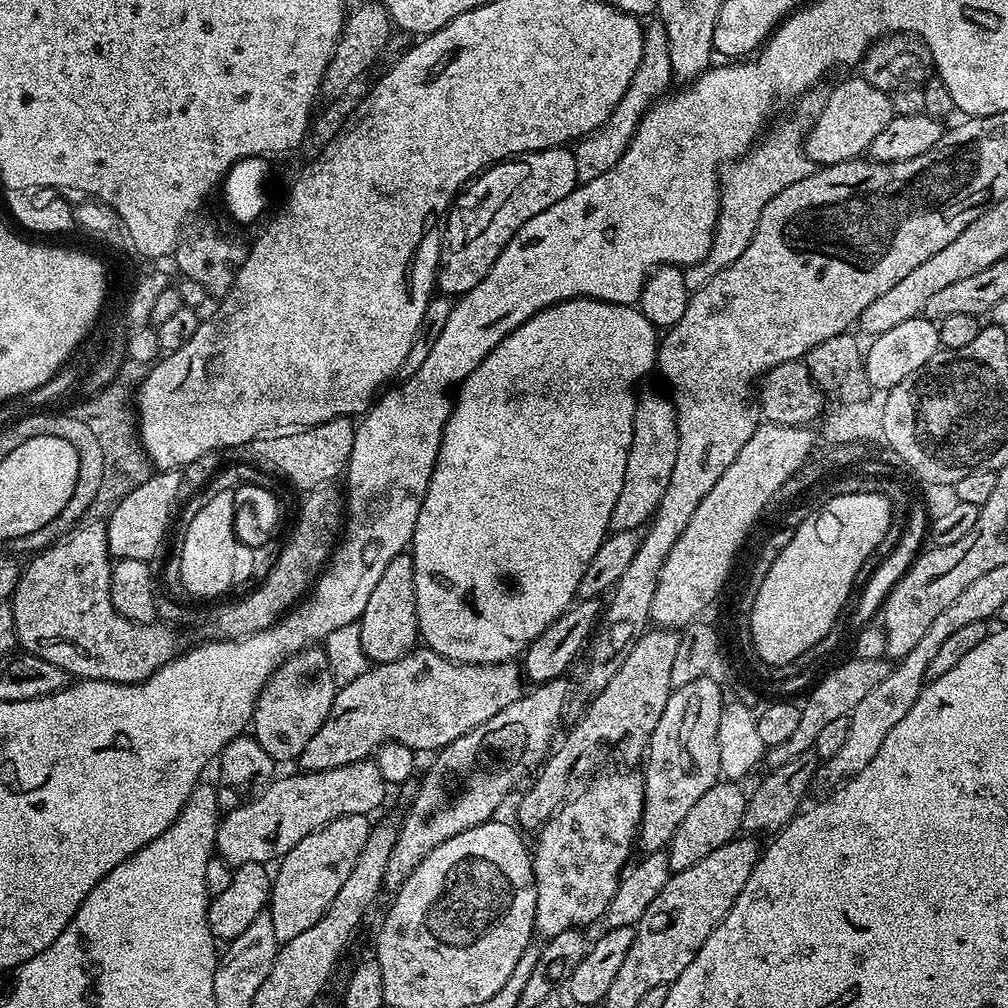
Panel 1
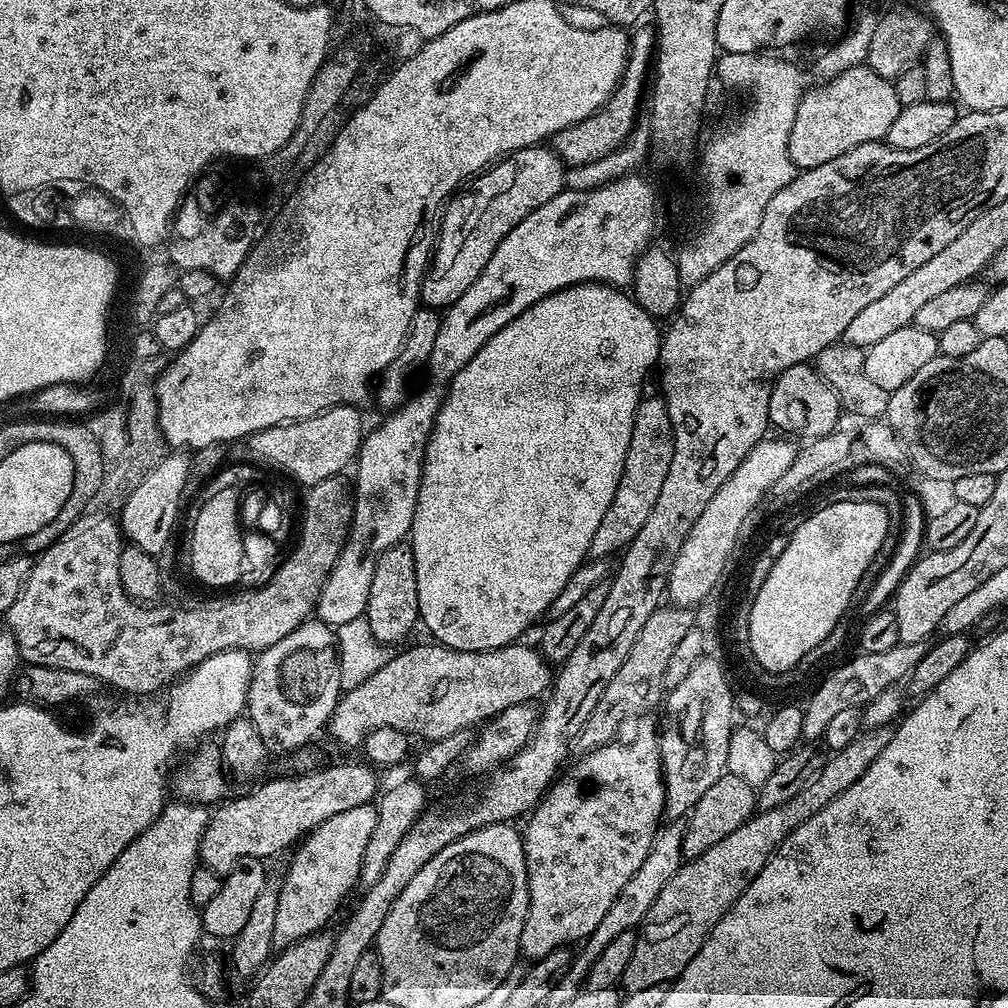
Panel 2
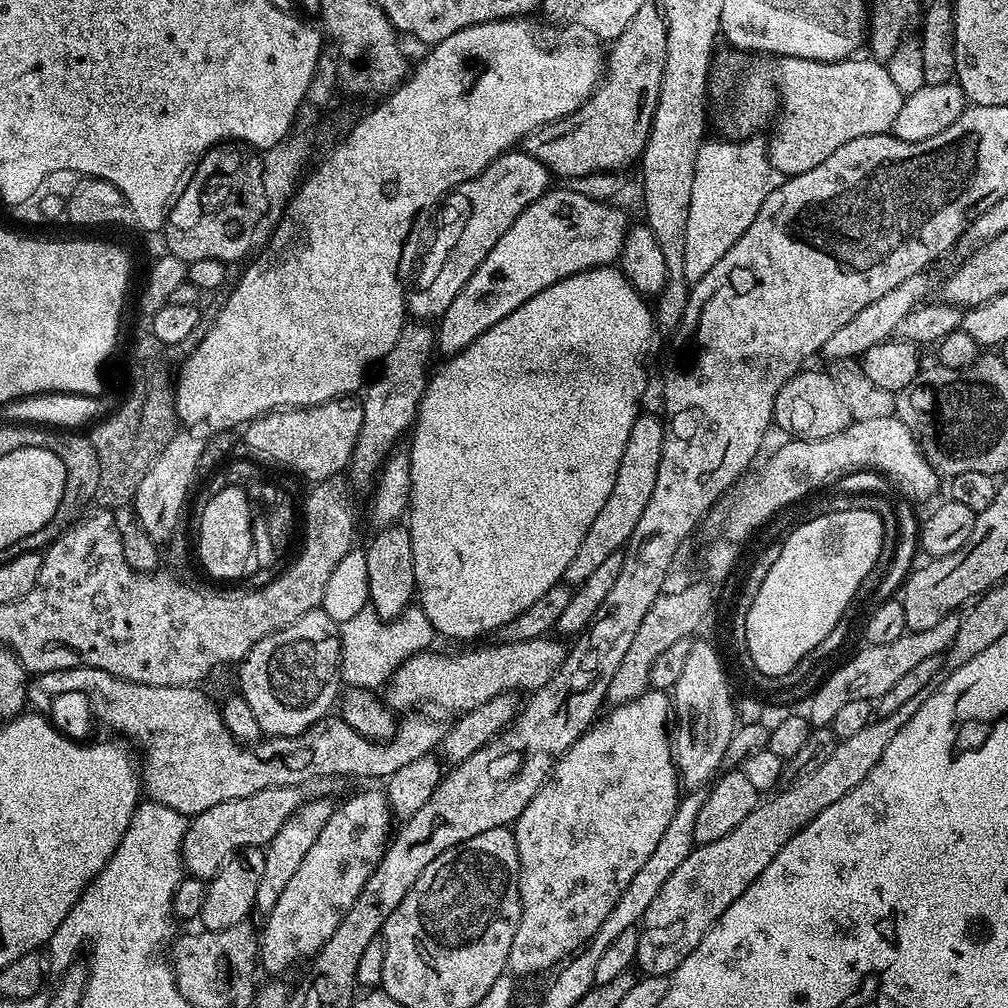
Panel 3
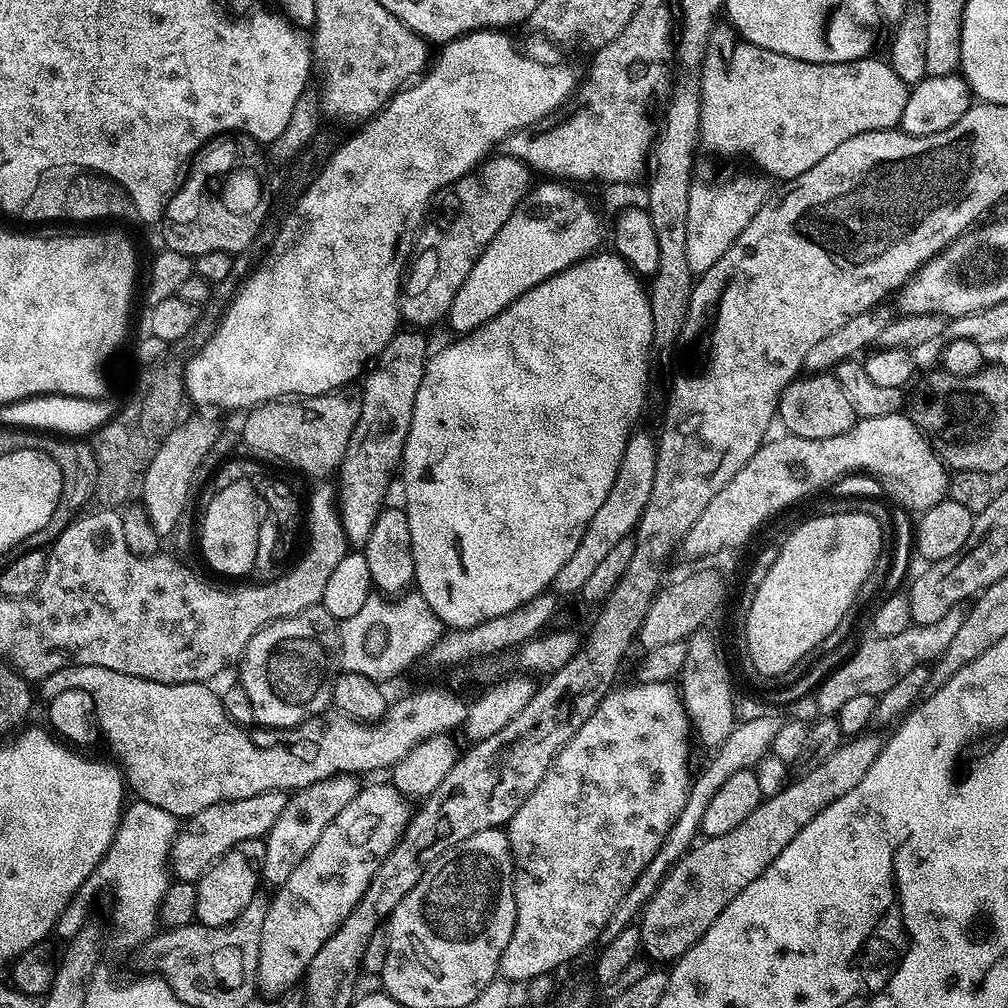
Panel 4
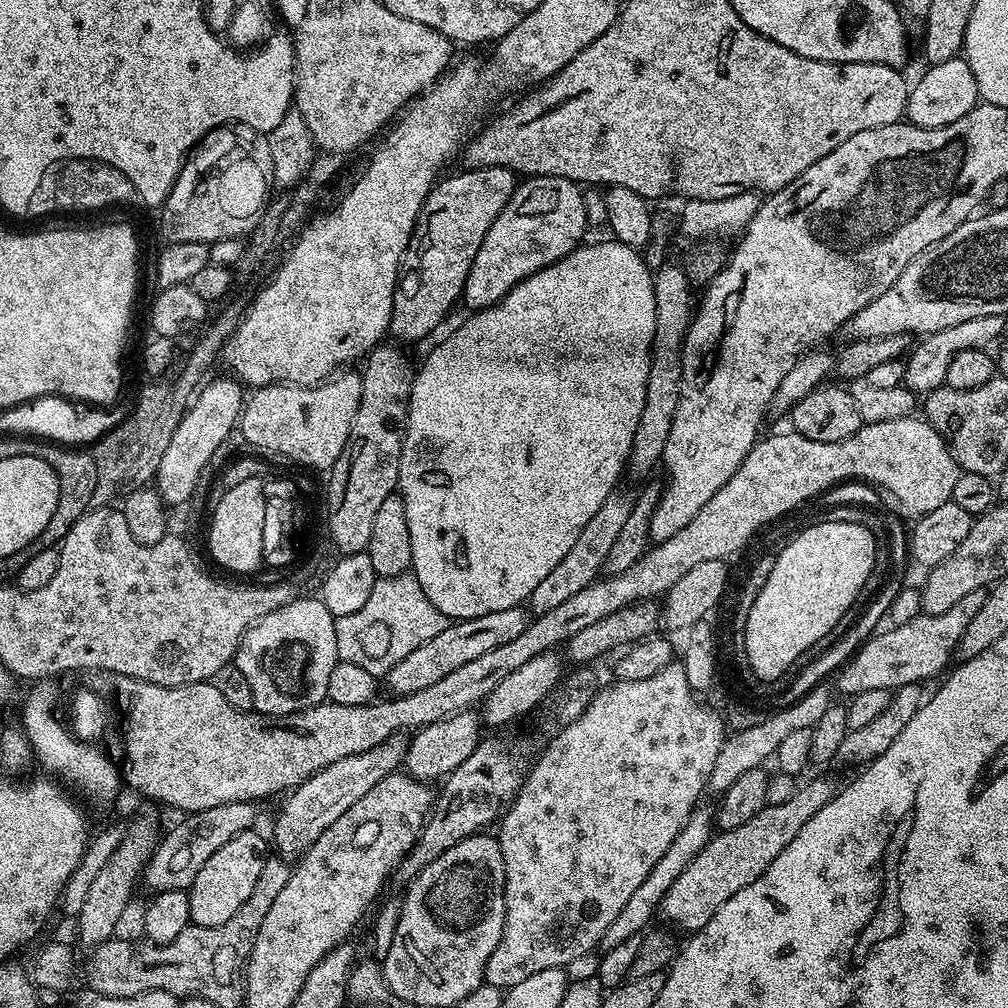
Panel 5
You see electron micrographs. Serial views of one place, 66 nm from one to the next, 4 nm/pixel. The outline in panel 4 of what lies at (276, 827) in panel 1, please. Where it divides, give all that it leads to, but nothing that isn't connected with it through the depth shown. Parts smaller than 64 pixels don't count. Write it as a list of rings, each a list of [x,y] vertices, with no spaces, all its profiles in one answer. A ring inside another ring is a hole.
[[[263,792],[254,794],[254,798],[223,800],[187,817],[172,840],[171,875],[176,880],[199,881],[208,867],[215,864],[231,848],[239,848],[240,844],[247,840],[267,837],[274,822],[278,822],[278,814],[282,814],[288,798],[289,793],[286,792]]]

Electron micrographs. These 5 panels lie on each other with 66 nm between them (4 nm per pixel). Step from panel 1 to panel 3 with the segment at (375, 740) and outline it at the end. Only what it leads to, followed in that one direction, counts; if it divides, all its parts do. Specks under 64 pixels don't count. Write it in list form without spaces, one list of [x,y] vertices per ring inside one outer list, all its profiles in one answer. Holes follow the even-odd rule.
[[[539,636],[526,642],[513,640],[495,643],[490,648],[476,648],[473,652],[460,652],[457,656],[447,656],[444,652],[436,652],[437,650],[417,652],[402,662],[402,666],[398,666],[388,681],[388,708],[412,710],[423,705],[420,704],[423,700],[429,700],[440,708],[449,708],[452,714],[469,712],[503,692],[536,692],[546,686],[546,682],[550,682],[558,670],[562,670],[562,662],[566,662],[568,657],[568,648],[560,638]]]

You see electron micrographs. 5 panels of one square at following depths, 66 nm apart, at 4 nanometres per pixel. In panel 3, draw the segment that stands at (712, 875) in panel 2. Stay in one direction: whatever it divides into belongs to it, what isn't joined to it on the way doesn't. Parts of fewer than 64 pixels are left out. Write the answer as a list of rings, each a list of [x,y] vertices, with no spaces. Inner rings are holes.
[[[940,669],[934,678],[930,678],[930,681],[922,686],[919,694],[914,694],[914,698],[910,698],[904,705],[898,706],[898,710],[894,710],[894,714],[877,715],[869,720],[866,726],[862,726],[862,730],[858,730],[858,734],[839,741],[834,754],[830,754],[830,758],[826,758],[826,762],[822,762],[822,766],[818,766],[818,770],[814,770],[814,774],[806,774],[801,780],[791,781],[787,786],[784,786],[788,788],[781,787],[775,794],[769,795],[767,799],[757,804],[753,812],[746,814],[746,818],[742,818],[742,822],[738,822],[738,826],[734,826],[734,830],[730,830],[730,834],[722,834],[722,838],[718,838],[714,842],[693,847],[686,862],[682,862],[682,866],[678,866],[678,870],[674,870],[674,874],[670,874],[670,878],[666,878],[662,890],[658,890],[654,902],[650,902],[650,910],[646,910],[646,914],[640,919],[638,925],[640,937],[638,938],[635,967],[646,976],[671,977],[678,965],[695,950],[698,942],[702,942],[702,938],[706,938],[706,934],[716,925],[718,918],[722,918],[726,909],[742,895],[746,886],[750,886],[750,882],[754,882],[754,878],[758,878],[758,874],[762,874],[762,870],[766,870],[766,866],[770,866],[770,862],[778,854],[778,850],[782,850],[782,846],[786,846],[786,842],[790,842],[790,838],[794,838],[794,834],[802,831],[810,821],[818,818],[818,814],[822,814],[822,810],[826,810],[826,806],[834,806],[834,802],[838,802],[838,798],[850,794],[850,790],[854,790],[854,786],[858,786],[858,782],[862,782],[862,778],[866,778],[866,774],[870,774],[870,770],[874,770],[874,766],[878,766],[882,754],[886,754],[886,746],[890,746],[890,742],[894,742],[898,730],[902,730],[902,726],[906,726],[906,722],[910,722],[910,718],[914,718],[914,714],[918,714],[918,710],[922,710],[922,706],[926,706],[926,698],[930,698],[938,690],[938,686],[949,677],[949,674],[949,669]]]

